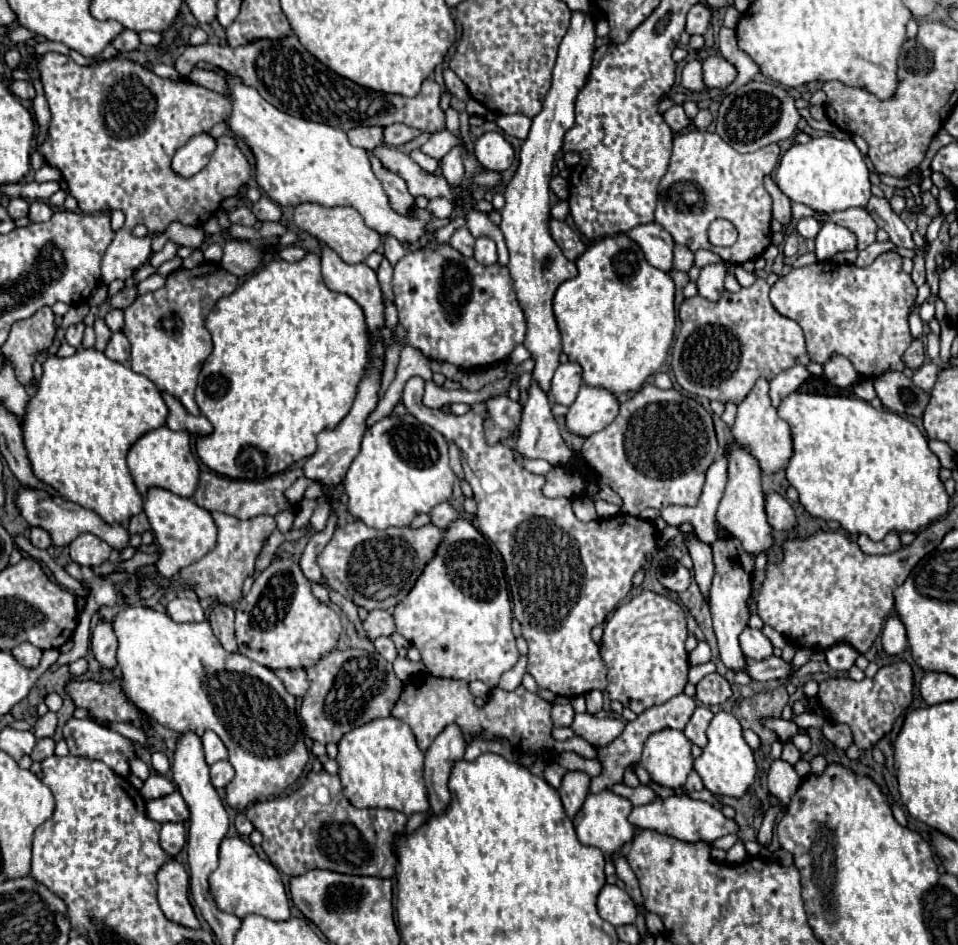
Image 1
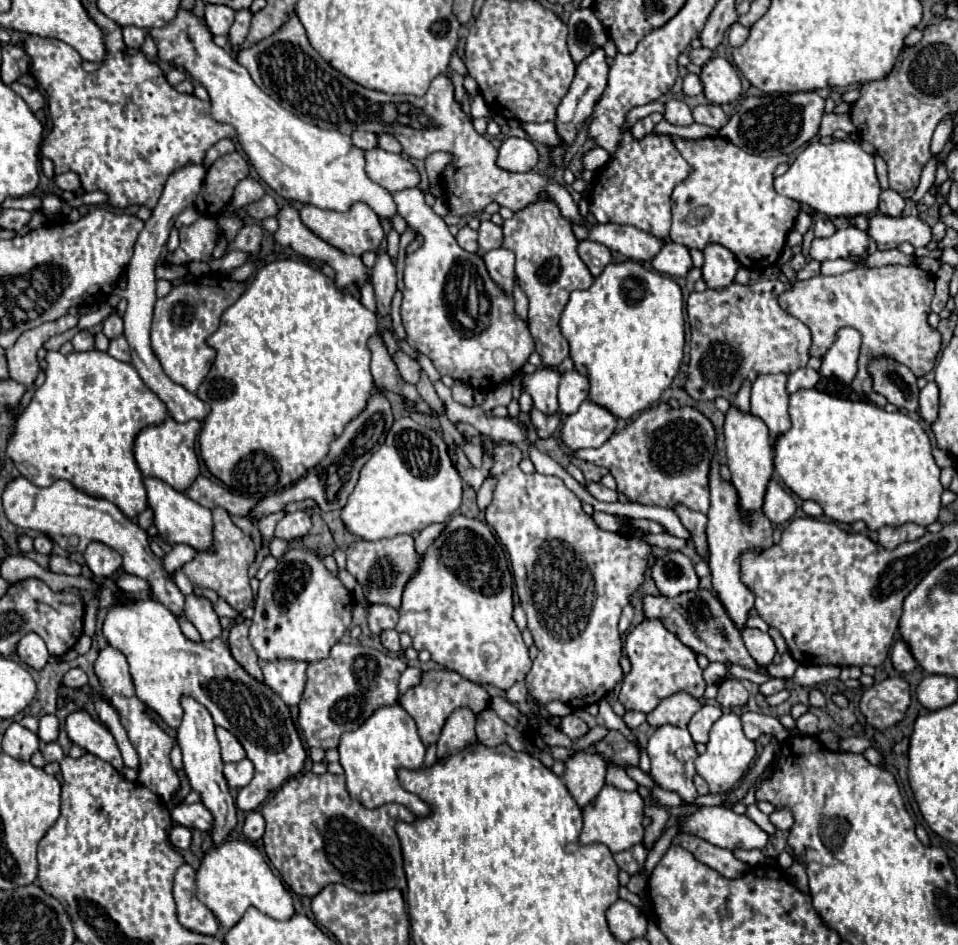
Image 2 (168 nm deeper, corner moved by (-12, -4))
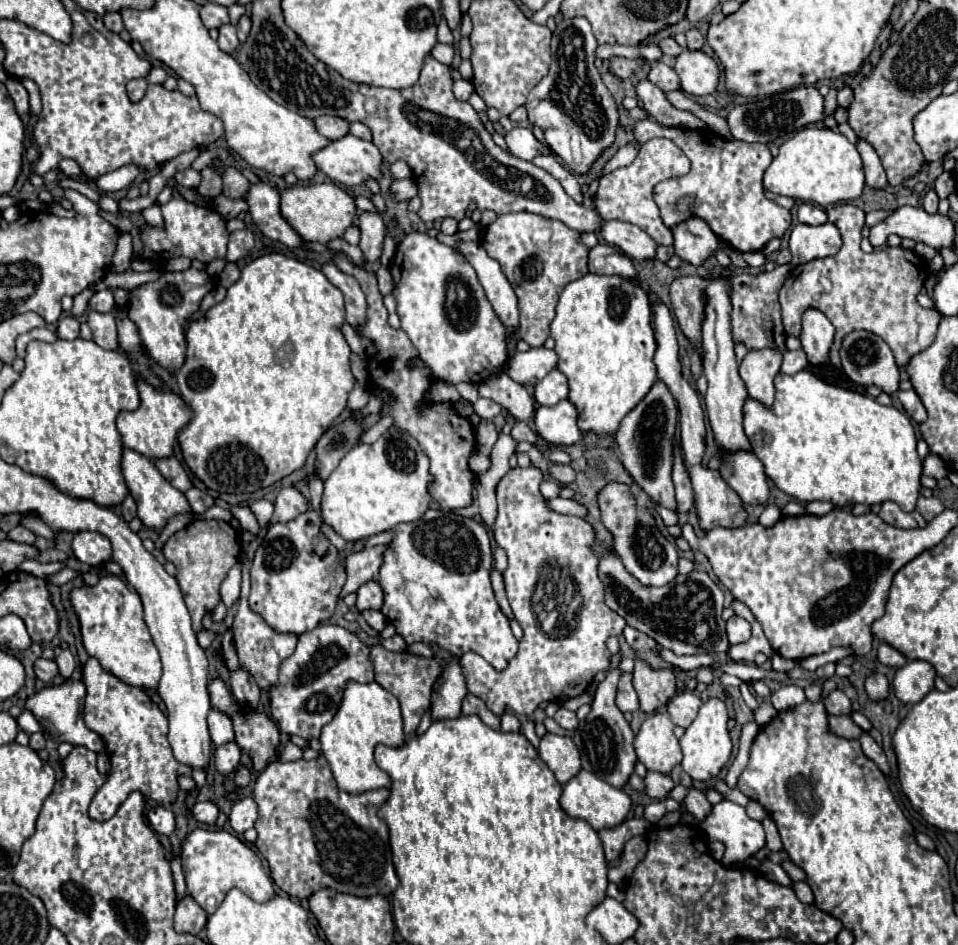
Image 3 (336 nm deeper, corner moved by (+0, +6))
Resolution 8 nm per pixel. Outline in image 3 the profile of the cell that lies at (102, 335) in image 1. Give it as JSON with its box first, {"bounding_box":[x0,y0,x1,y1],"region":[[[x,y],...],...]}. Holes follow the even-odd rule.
{"bounding_box":[89,290,115,312],"region":[[[101,290],[101,292],[95,292],[89,300],[89,308],[91,310],[97,310],[97,312],[111,312],[115,306],[115,300],[113,300],[113,292],[111,290]]]}

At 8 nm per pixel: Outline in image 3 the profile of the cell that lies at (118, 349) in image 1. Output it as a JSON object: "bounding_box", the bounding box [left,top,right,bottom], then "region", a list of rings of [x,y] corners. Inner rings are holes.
{"bounding_box":[87,310,117,350],"region":[[[89,310],[87,314],[87,324],[93,332],[93,340],[107,350],[117,350],[117,326],[115,326],[115,310],[101,314],[95,310]]]}

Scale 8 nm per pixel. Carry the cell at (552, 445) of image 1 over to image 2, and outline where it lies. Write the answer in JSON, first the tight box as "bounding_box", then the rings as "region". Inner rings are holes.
{"bounding_box":[523,370,559,414],"region":[[[537,370],[533,376],[523,376],[523,388],[531,394],[533,404],[543,414],[557,414],[557,386],[559,372],[555,370]]]}

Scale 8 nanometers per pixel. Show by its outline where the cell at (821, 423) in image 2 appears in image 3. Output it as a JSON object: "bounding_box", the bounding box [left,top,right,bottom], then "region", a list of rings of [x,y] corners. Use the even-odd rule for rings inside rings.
{"bounding_box":[743,370,923,512],"region":[[[801,370],[795,376],[777,374],[775,388],[777,394],[771,408],[755,402],[753,398],[745,400],[743,428],[751,450],[765,466],[765,474],[781,492],[797,498],[799,502],[827,500],[837,508],[851,504],[875,506],[885,500],[893,500],[905,512],[915,510],[923,464],[915,448],[915,430],[903,412],[893,406],[881,406],[865,394],[827,384],[809,370]]]}

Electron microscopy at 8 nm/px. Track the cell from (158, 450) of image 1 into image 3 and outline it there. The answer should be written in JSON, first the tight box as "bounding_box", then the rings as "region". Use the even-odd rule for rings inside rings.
{"bounding_box":[117,376,193,458],"region":[[[135,376],[135,386],[139,390],[139,400],[141,400],[139,408],[133,412],[123,410],[117,416],[117,430],[123,436],[123,446],[141,452],[147,458],[167,458],[173,454],[173,444],[177,440],[179,430],[191,420],[193,412],[183,402],[183,398],[175,394],[171,388],[159,390],[139,376]]]}

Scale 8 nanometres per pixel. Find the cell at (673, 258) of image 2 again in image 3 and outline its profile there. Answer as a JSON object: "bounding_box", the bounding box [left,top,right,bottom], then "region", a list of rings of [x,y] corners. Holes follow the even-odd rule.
{"bounding_box":[595,220,657,260],"region":[[[603,220],[595,232],[601,240],[607,240],[611,246],[619,246],[629,258],[649,260],[655,256],[657,244],[635,224],[621,220]]]}

